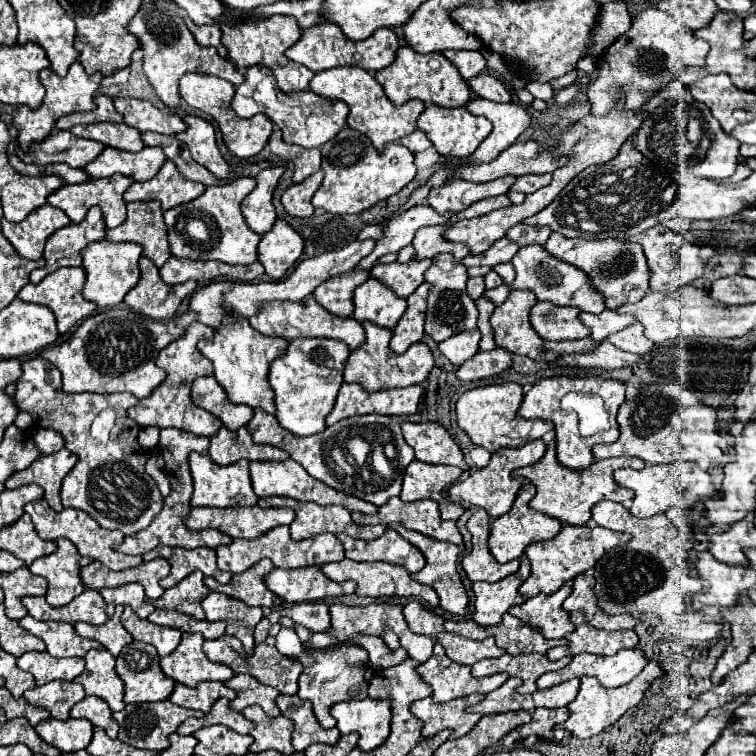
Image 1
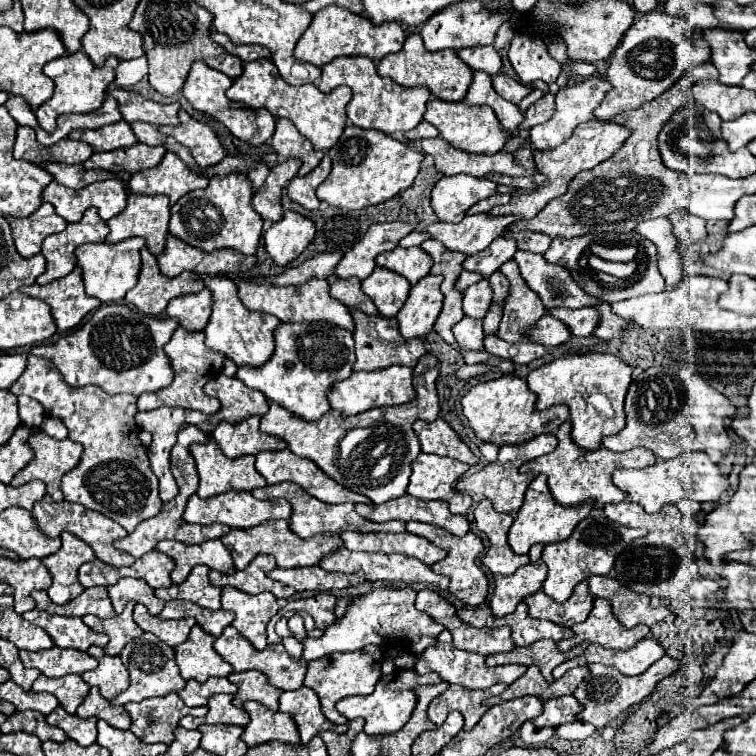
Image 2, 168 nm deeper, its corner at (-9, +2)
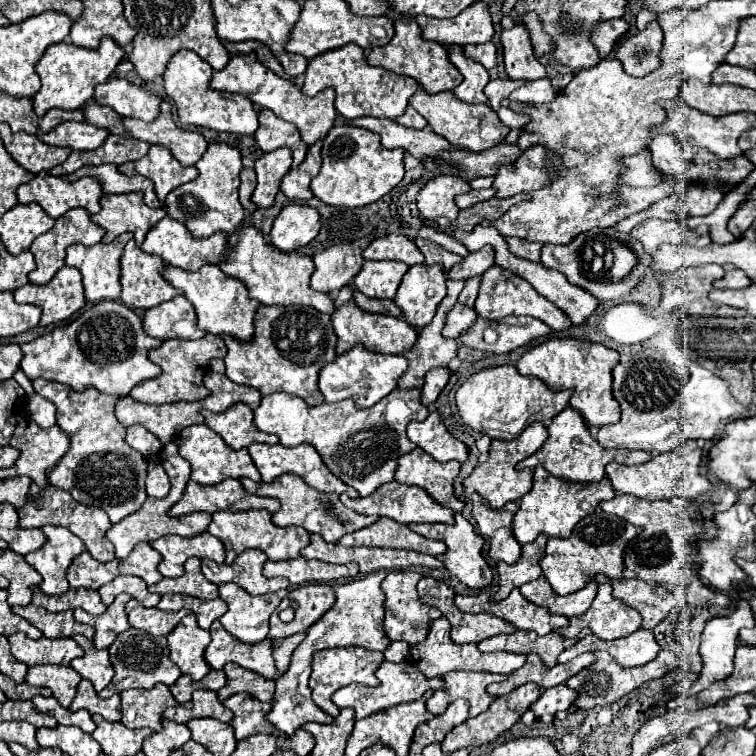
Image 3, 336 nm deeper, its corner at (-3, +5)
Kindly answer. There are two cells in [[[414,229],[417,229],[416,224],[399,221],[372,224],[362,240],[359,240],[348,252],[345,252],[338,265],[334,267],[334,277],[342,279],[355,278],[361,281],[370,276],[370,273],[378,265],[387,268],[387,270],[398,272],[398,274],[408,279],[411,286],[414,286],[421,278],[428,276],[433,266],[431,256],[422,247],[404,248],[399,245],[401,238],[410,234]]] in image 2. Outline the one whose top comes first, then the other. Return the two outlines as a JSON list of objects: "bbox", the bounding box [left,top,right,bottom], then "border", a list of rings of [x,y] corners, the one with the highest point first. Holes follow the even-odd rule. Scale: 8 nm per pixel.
[{"bbox":[334,222,417,280],"border":[[[386,222],[372,224],[366,235],[342,256],[334,267],[334,277],[364,280],[376,268],[375,258],[399,245],[401,238],[417,229],[416,224]]]},{"bbox":[375,246,433,286],"border":[[[396,246],[392,250],[380,253],[375,258],[375,264],[387,270],[398,272],[410,282],[411,286],[421,278],[428,276],[433,266],[431,256],[422,247]]]}]

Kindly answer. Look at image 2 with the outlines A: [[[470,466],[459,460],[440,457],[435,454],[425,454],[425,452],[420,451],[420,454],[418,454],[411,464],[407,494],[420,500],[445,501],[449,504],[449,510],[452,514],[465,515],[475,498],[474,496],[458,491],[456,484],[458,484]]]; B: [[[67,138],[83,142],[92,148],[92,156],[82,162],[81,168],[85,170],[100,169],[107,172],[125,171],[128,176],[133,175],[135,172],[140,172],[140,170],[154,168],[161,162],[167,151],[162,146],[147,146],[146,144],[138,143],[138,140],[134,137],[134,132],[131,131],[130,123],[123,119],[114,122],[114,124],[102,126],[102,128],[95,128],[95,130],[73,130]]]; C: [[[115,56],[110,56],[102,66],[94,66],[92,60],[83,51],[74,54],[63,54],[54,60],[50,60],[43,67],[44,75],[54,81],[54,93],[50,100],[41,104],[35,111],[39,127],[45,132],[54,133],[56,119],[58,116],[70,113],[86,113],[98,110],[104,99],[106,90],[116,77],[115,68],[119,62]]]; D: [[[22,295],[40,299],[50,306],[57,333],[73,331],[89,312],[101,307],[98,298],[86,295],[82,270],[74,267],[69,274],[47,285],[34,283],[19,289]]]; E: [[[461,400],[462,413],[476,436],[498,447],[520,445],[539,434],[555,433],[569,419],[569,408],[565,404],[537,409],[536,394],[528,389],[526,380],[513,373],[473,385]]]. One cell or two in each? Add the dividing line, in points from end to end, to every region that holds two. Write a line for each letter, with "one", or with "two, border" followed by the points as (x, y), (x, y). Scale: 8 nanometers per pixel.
A: one
B: two, border (137, 143), (115, 149), (93, 153)
C: one
D: one
E: one

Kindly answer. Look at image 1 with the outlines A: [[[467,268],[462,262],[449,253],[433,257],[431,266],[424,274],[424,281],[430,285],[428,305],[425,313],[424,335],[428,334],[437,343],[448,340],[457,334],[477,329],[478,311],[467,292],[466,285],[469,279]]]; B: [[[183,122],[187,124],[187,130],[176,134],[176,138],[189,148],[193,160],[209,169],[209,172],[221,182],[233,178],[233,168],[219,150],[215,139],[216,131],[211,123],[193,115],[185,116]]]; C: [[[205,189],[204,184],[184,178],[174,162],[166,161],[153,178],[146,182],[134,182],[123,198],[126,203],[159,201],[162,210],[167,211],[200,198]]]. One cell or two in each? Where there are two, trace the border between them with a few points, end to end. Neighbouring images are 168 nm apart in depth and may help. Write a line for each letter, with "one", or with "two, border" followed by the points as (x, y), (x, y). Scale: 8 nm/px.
A: one
B: one
C: one

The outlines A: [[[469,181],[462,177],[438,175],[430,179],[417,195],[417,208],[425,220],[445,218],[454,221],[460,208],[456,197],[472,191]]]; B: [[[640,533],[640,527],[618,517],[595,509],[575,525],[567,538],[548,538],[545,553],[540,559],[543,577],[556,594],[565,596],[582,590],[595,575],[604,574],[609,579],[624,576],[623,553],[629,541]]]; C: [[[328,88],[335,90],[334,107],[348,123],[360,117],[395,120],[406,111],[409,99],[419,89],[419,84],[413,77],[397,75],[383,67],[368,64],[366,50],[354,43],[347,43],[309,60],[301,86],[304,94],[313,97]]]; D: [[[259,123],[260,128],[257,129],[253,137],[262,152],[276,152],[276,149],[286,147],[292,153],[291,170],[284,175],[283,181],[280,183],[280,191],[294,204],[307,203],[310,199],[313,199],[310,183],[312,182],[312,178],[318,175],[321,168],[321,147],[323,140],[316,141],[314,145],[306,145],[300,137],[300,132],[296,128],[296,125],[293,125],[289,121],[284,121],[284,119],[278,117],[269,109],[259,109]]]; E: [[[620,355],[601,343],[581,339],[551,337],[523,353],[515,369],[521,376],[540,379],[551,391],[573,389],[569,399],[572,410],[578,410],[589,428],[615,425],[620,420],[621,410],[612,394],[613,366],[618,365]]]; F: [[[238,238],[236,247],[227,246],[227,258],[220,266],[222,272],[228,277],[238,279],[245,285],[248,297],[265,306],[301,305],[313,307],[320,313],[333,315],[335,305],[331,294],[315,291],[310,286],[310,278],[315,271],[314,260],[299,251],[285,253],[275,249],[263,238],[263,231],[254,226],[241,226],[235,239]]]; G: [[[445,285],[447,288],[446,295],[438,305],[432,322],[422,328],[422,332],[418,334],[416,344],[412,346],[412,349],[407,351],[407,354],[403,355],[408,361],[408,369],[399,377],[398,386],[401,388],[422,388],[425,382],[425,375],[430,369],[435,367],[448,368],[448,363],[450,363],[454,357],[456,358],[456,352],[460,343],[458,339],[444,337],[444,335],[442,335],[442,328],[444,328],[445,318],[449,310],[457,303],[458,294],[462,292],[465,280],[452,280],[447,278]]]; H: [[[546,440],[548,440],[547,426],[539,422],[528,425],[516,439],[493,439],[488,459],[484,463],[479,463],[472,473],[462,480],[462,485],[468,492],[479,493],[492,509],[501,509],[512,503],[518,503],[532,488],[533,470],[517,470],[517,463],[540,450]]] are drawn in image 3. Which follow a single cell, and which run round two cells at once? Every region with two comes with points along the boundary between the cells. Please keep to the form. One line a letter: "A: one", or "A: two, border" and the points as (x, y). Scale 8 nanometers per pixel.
A: one
B: one
C: one
D: two, border (309, 146), (303, 160), (298, 166), (291, 169)
E: one
F: one
G: one
H: one

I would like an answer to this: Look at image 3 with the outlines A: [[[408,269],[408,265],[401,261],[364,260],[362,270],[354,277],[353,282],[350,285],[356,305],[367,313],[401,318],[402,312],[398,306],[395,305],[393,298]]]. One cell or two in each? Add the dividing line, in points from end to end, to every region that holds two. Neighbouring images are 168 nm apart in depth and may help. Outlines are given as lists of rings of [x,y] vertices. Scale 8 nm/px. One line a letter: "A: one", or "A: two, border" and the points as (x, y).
A: two, border (352, 282), (365, 296), (390, 298), (392, 300)

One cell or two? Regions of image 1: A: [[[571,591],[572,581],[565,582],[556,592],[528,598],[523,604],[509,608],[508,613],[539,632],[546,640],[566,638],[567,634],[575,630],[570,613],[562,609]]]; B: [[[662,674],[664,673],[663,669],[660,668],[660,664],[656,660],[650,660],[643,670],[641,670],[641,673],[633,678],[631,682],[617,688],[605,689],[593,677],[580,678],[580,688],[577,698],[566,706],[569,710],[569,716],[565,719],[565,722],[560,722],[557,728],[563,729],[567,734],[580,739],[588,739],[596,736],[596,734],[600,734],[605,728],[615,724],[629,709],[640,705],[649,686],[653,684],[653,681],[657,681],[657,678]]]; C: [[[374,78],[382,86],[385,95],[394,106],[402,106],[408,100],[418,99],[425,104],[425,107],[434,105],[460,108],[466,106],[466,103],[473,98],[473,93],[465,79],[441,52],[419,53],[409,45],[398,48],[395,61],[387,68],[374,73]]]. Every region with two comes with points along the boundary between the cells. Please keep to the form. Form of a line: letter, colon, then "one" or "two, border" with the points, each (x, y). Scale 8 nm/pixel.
A: one
B: one
C: one

